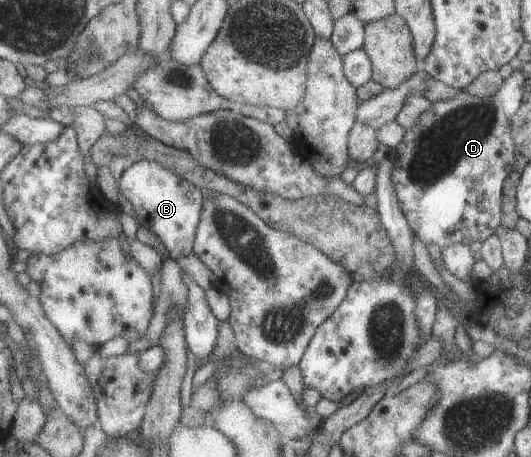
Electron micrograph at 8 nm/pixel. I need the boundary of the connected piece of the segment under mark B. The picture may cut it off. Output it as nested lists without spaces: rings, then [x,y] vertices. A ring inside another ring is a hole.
[[[145,159],[127,163],[119,178],[118,189],[131,203],[137,218],[163,243],[167,258],[175,261],[177,257],[191,254],[204,201],[202,191],[168,168]]]

